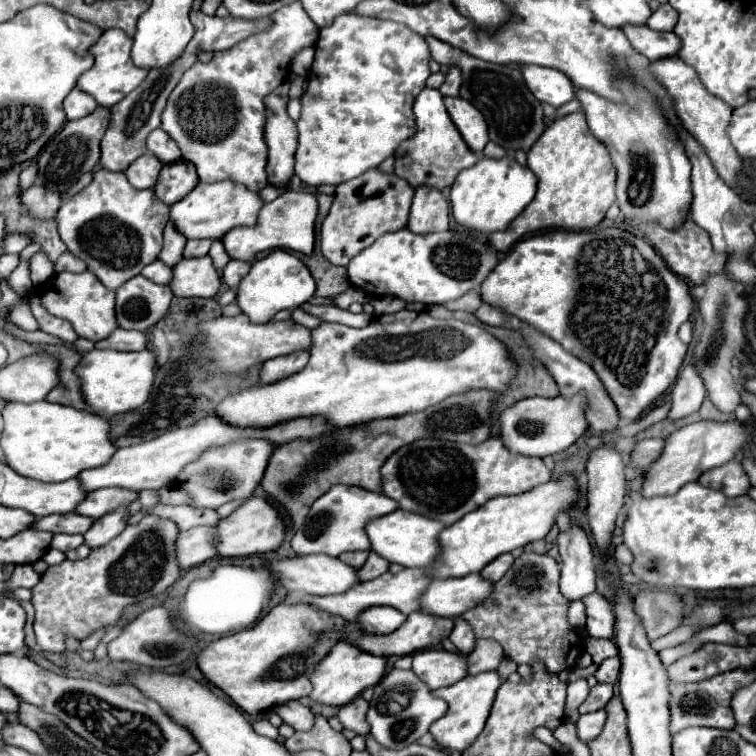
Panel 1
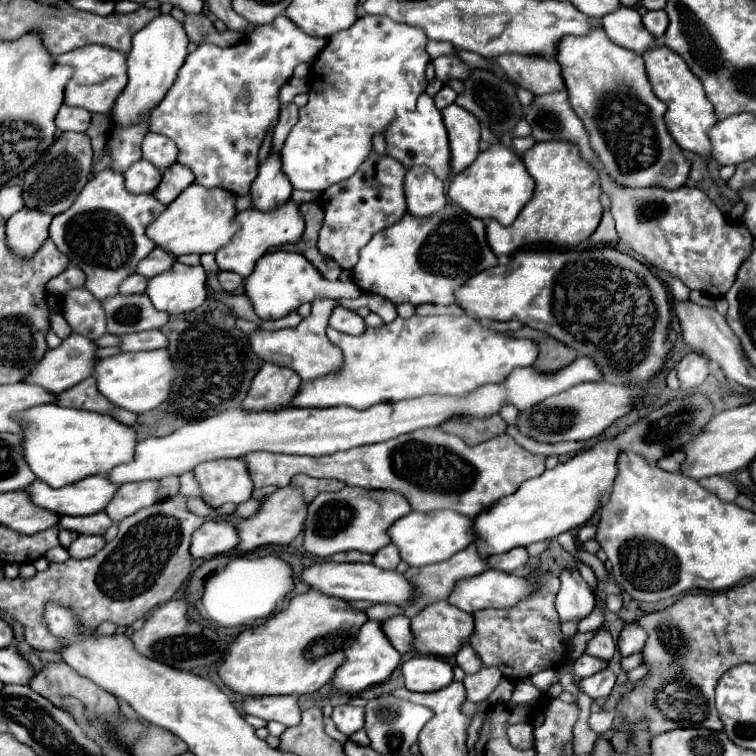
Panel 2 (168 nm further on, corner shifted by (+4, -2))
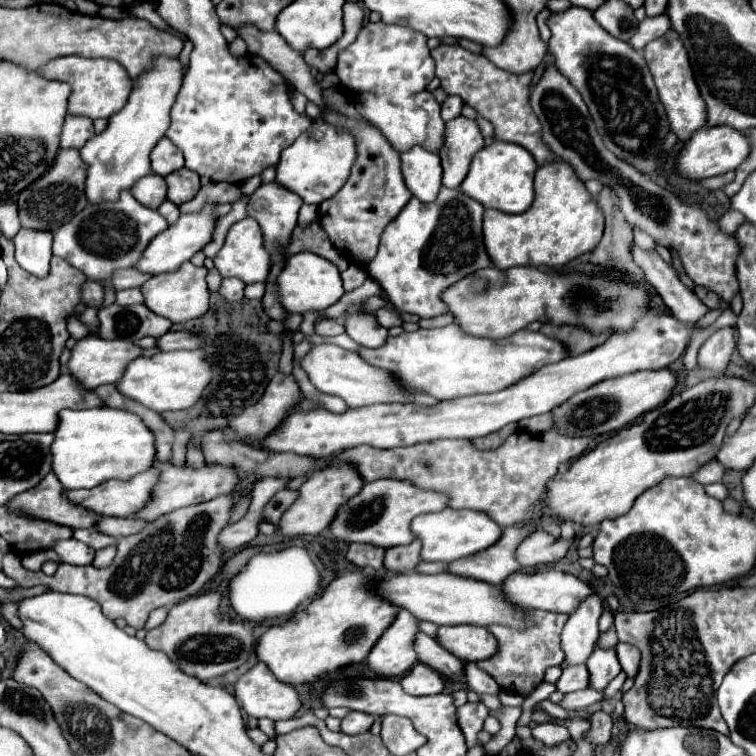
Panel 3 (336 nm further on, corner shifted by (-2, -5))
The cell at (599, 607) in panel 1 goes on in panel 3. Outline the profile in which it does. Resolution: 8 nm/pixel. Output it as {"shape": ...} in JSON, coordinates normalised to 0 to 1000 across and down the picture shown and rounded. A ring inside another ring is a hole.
{"shape":[[[788,858],[775,877],[780,890],[780,911],[796,914],[820,890],[820,877],[812,858]]]}

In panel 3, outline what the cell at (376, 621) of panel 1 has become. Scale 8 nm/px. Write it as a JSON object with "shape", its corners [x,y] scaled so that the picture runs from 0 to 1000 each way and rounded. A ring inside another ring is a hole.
{"shape":[[[561,837],[553,840],[550,864],[561,880],[585,890],[585,896],[590,896],[593,901],[614,901],[614,880],[616,877],[611,872],[606,872],[603,866],[598,866],[595,861],[590,861],[577,845],[571,845]]]}

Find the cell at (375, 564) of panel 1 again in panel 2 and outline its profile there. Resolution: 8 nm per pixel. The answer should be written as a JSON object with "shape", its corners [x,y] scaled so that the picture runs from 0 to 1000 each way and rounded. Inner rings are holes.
{"shape":[[[521,720],[503,725],[503,730],[497,730],[492,738],[495,738],[492,746],[497,746],[500,751],[508,751],[508,754],[521,754],[529,743],[529,733],[526,733],[526,725]]]}

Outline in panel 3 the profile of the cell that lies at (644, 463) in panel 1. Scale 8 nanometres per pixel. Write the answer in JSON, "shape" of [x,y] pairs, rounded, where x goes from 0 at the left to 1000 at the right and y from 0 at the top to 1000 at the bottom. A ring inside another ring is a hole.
{"shape":[[[944,607],[944,610],[934,612],[931,618],[926,618],[926,620],[918,626],[918,634],[921,634],[923,639],[929,639],[929,642],[952,639],[955,631],[958,631],[958,623],[960,623],[960,620],[955,620],[955,612],[950,612],[950,610]]]}

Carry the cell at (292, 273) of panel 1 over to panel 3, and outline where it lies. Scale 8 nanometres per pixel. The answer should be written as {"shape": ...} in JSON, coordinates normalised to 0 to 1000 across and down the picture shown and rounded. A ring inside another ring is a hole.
{"shape":[[[392,335],[378,345],[373,361],[368,364],[368,388],[381,414],[402,414],[442,403],[455,390],[455,380],[450,358],[442,353],[442,348],[434,348],[434,343],[415,335]]]}

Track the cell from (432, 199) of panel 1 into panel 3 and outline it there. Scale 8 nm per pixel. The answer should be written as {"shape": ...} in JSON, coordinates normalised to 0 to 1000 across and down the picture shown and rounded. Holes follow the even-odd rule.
{"shape":[[[548,192],[542,200],[529,202],[529,213],[537,247],[545,253],[545,258],[561,269],[574,266],[585,247],[582,208]]]}

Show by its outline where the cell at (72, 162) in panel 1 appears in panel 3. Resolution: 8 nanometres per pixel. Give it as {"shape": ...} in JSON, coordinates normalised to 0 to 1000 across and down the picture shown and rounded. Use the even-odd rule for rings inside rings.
{"shape":[[[79,197],[71,218],[61,226],[61,231],[48,237],[21,263],[29,300],[50,306],[74,306],[82,295],[90,295],[98,284],[103,284],[103,279],[108,279],[116,271],[111,258],[111,237],[114,218],[106,210],[106,202],[101,197]]]}

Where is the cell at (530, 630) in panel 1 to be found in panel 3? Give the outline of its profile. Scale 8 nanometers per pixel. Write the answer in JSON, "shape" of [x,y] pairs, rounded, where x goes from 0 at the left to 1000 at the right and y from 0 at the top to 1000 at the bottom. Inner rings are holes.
{"shape":[[[706,808],[709,827],[698,835],[677,835],[672,829],[651,827],[646,835],[659,845],[659,864],[643,874],[635,874],[632,882],[653,896],[653,901],[667,914],[685,914],[693,919],[701,919],[720,898],[722,882],[741,880],[746,874],[743,856],[741,856],[741,837],[749,827],[751,813],[743,811],[725,811],[725,808]]]}

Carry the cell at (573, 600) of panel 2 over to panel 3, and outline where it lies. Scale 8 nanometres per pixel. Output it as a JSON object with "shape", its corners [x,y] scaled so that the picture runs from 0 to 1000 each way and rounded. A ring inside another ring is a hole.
{"shape":[[[780,787],[780,792],[772,792],[754,813],[743,835],[743,861],[751,880],[772,880],[788,858],[794,843],[791,819],[796,808],[796,792],[791,787]]]}

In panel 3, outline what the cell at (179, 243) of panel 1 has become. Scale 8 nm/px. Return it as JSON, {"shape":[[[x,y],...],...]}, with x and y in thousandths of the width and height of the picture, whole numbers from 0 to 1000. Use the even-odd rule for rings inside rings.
{"shape":[[[161,356],[161,358],[151,358],[151,364],[146,366],[146,377],[156,385],[156,382],[185,380],[193,369],[198,369],[198,364],[185,361],[180,356]]]}

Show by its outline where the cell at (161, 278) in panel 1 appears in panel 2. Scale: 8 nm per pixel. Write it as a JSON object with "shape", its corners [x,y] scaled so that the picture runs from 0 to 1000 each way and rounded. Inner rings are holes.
{"shape":[[[175,362],[159,378],[159,389],[188,389],[188,386],[193,386],[193,376],[196,376],[196,368],[190,368],[185,362]]]}

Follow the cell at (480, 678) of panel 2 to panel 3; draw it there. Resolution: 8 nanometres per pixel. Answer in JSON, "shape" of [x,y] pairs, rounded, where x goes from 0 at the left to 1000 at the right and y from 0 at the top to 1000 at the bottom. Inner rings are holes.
{"shape":[[[616,930],[603,938],[603,948],[606,948],[606,962],[616,975],[616,985],[619,988],[632,985],[630,972],[638,964],[640,951],[646,948],[643,933],[640,930]]]}

